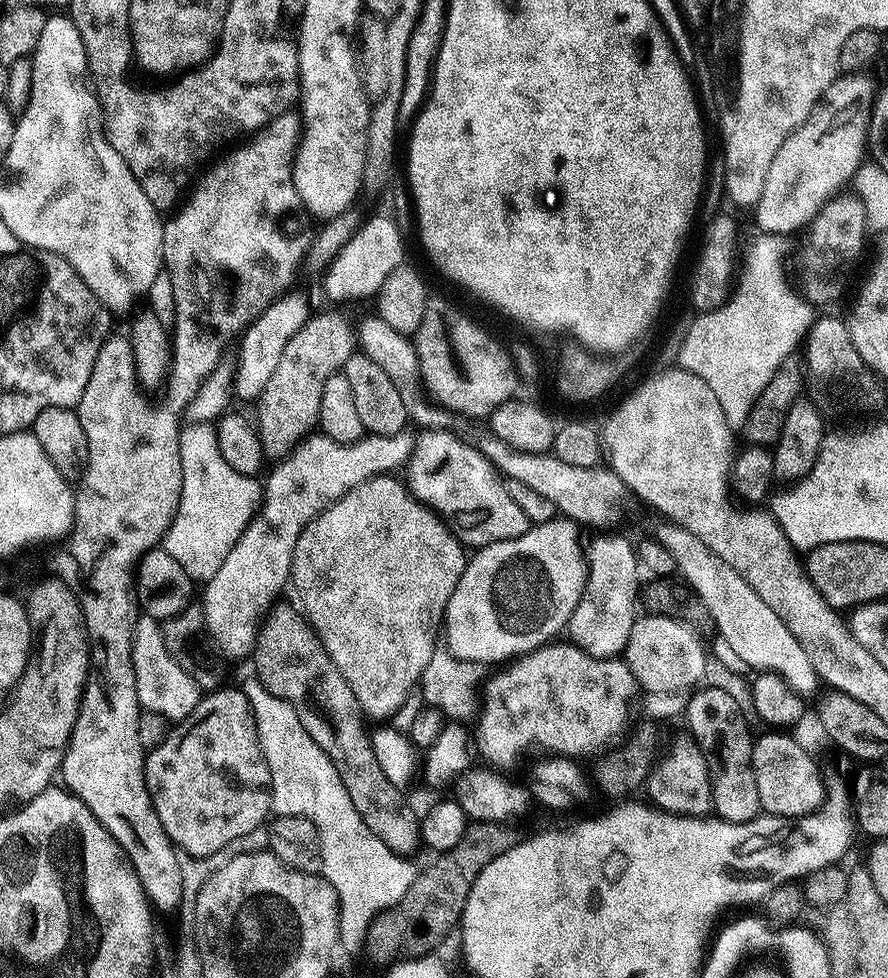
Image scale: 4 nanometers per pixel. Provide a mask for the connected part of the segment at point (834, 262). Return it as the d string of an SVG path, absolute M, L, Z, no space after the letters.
M837 194L832 197L831 200L828 201L827 204L822 206L822 210L819 214L817 214L814 219L812 219L812 223L810 227L807 229L806 235L808 235L808 241L804 244L804 249L800 252L800 284L798 280L798 288L802 293L805 300L808 301L809 304L813 306L819 306L819 304L832 304L836 299L839 298L840 295L844 292L844 287L848 284L848 275L852 272L852 267L855 266L856 263L860 260L860 255L864 252L864 232L867 233L869 231L868 219L864 214L864 207L860 202L859 196L855 194L849 194L849 196L844 196L845 194Z

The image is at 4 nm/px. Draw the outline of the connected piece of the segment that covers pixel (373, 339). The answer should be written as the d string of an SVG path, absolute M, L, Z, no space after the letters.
M369 314L358 326L358 344L362 347L363 355L369 356L373 362L382 366L382 371L394 382L394 387L402 398L408 411L408 419L413 425L421 424L419 427L424 430L452 430L457 426L457 417L446 408L441 408L430 402L420 383L420 367L416 358L415 343L409 337L398 334L398 330L391 328L387 322L375 314Z

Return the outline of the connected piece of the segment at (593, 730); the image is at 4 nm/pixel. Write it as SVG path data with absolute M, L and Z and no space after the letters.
M549 642L543 648L519 657L507 665L509 668L506 672L491 675L483 685L484 709L480 712L476 728L474 726L474 744L486 759L496 763L493 765L497 769L508 770L515 762L516 755L532 743L549 748L549 753L569 758L581 758L587 752L599 753L608 740L608 728L624 724L628 720L628 703L631 702L632 695L633 700L637 695L638 685L623 659L598 658L586 654L577 644L556 643L560 642Z

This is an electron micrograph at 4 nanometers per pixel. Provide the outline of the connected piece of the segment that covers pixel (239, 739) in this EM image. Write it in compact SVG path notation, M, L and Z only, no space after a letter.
M221 686L201 695L198 706L169 731L166 742L147 753L144 777L158 822L162 822L166 834L181 853L189 852L192 856L223 853L228 843L263 825L272 812L270 766L260 745L252 707L239 687Z

